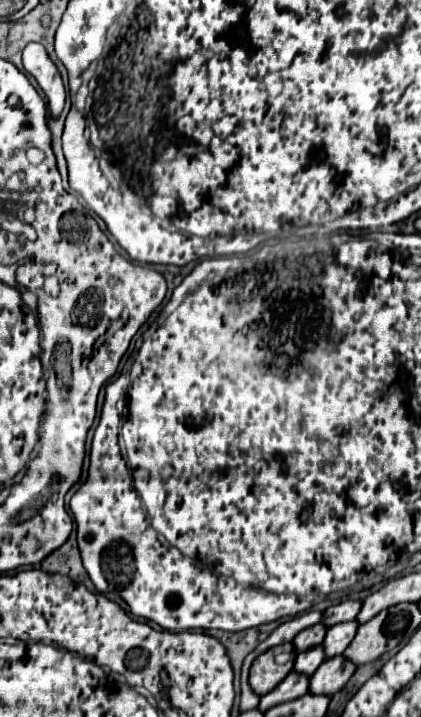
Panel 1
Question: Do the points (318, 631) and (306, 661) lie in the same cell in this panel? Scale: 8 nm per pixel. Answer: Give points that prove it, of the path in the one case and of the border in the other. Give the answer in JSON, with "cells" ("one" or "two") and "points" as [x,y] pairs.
{"cells":"two","points":[[296,654],[306,652],[307,650],[311,650],[311,648],[316,648],[317,646],[321,645]]}

